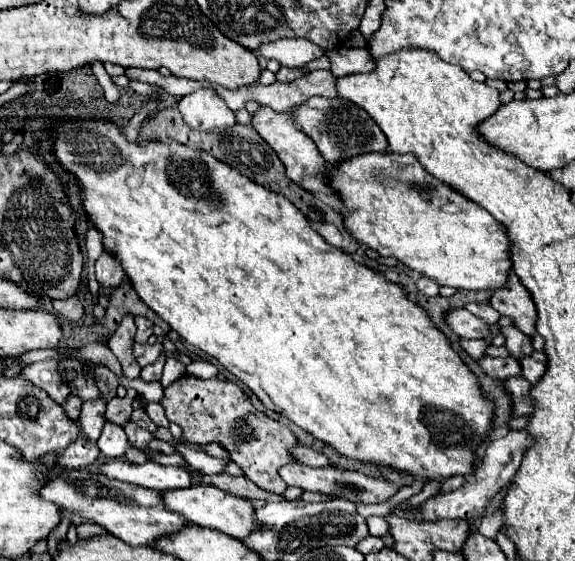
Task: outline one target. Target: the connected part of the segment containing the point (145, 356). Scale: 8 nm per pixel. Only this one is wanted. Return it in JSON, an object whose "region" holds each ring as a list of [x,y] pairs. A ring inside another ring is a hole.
{"region":[[[134,343],[132,345],[132,351],[134,351],[134,357],[141,368],[154,363],[160,355],[162,355],[162,345],[156,343],[156,345],[140,345],[140,343]]]}

